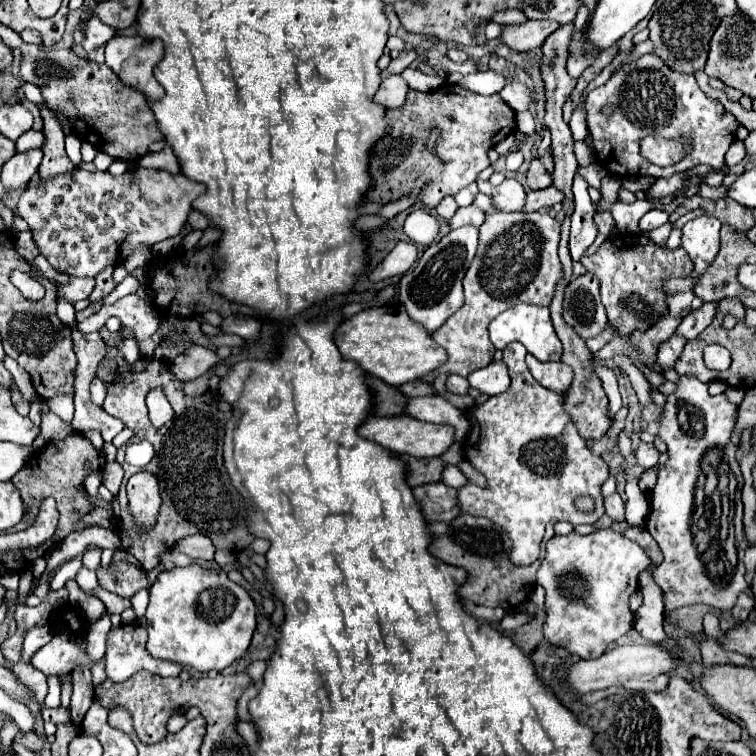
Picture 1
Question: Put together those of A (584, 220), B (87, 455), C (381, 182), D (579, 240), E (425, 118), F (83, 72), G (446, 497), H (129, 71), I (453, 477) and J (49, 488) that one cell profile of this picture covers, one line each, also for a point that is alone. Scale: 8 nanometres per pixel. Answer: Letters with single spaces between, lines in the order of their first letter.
A D
B J
C E
F
G
H
I

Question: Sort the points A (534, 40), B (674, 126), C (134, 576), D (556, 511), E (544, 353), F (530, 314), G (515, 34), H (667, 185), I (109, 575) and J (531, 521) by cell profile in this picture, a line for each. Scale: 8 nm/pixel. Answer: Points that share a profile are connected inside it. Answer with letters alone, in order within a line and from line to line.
A G
B
C I
D J
E F
H

